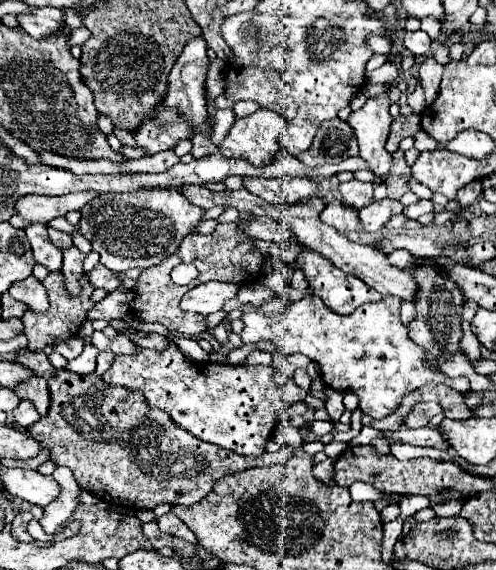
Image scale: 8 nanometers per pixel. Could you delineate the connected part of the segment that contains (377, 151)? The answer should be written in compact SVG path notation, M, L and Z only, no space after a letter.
M384 83L386 91L380 95L370 97L362 109L352 111L348 117L348 123L352 125L358 145L360 145L360 157L368 161L370 171L378 177L388 177L392 155L384 149L384 143L390 133L390 89L394 83Z

